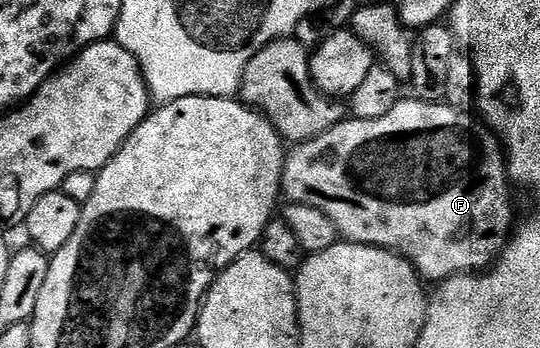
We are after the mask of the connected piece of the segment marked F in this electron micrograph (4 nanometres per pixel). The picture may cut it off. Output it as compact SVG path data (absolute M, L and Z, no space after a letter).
M415 98L401 99L400 103L394 106L394 110L390 110L390 114L386 114L383 118L373 120L348 118L343 124L334 126L326 134L295 145L287 153L284 161L282 181L283 195L288 196L287 199L291 203L314 206L314 210L322 210L322 214L326 214L326 218L334 222L334 226L345 241L353 244L369 244L371 248L386 248L389 252L409 260L425 281L436 280L435 282L443 282L451 276L461 274L476 274L495 264L517 223L516 208L512 205L512 191L514 188L508 179L506 153L500 147L500 141L475 115L454 110L443 102L425 102Z

